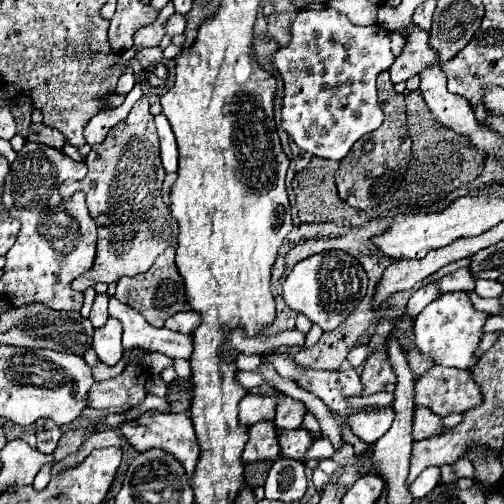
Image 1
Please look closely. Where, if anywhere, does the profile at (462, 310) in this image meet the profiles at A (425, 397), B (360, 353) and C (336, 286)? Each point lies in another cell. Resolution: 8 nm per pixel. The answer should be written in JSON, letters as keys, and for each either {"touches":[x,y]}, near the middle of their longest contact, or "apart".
{"A":{"touches":[453,366]},"B":"apart","C":"apart"}

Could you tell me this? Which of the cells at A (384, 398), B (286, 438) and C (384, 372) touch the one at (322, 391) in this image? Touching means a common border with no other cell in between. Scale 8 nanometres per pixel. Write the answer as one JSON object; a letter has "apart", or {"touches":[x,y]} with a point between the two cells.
{"A":{"touches":[351,404]},"B":"apart","C":{"touches":[362,384]}}

